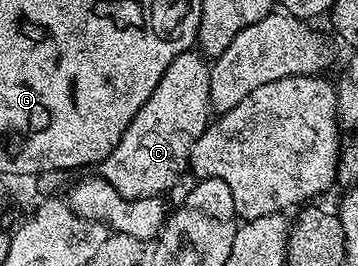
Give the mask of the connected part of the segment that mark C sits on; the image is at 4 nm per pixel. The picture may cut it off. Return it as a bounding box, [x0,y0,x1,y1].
[99,50,211,200]

